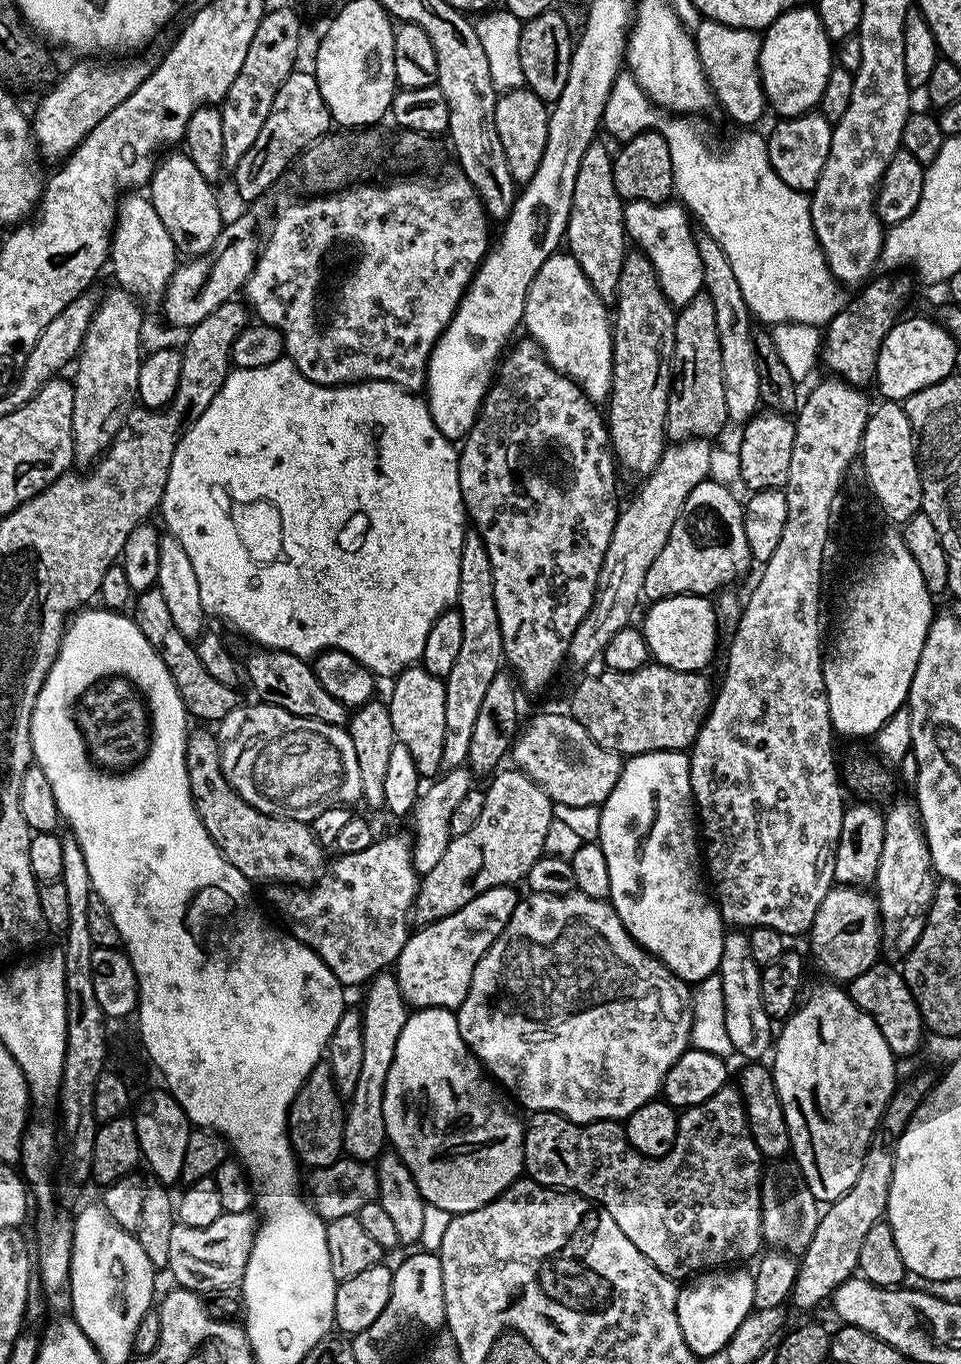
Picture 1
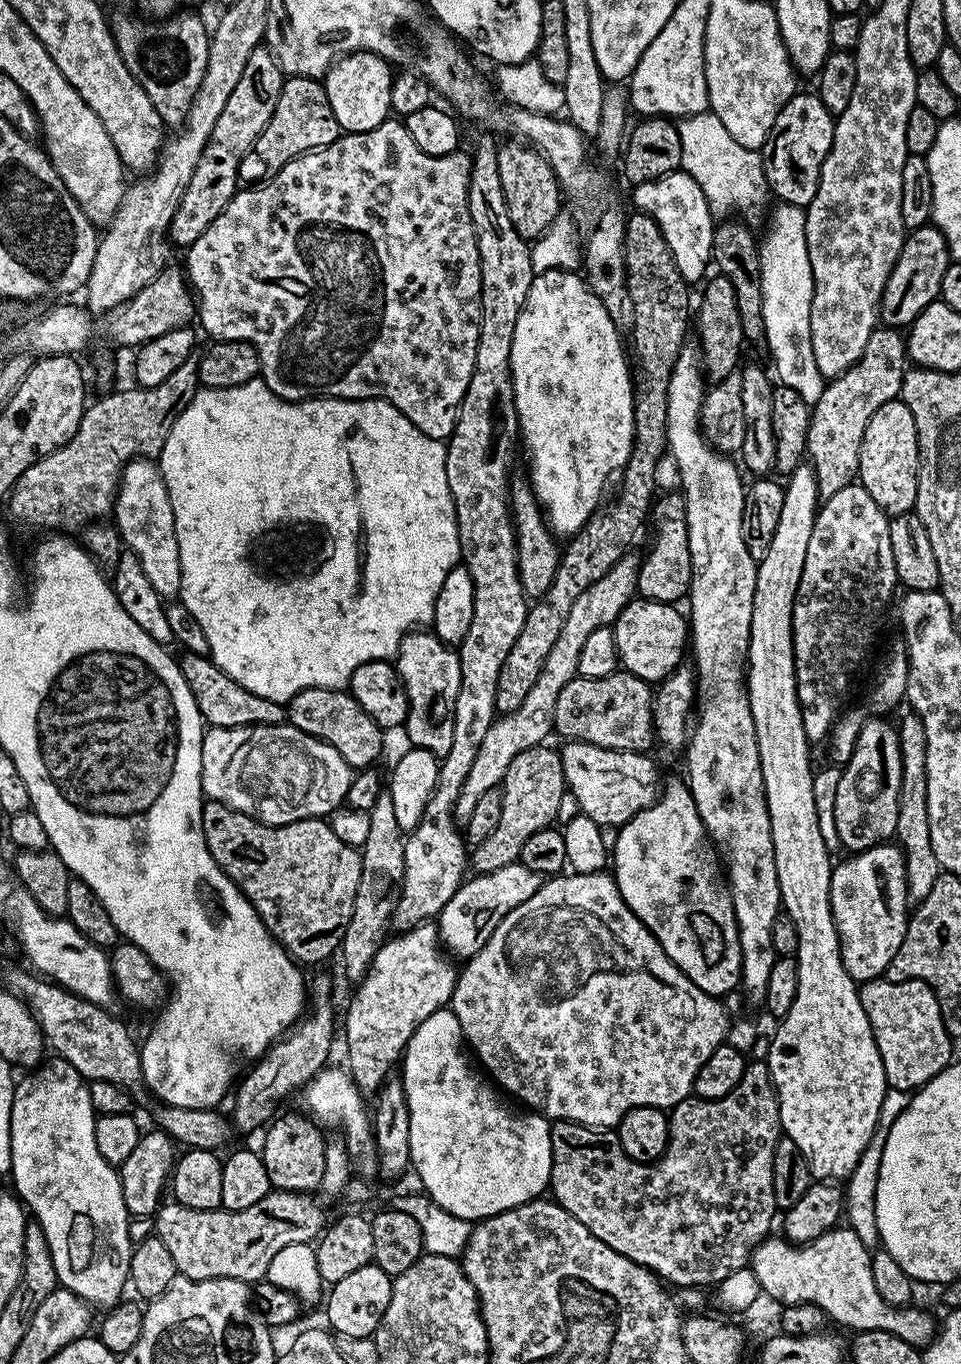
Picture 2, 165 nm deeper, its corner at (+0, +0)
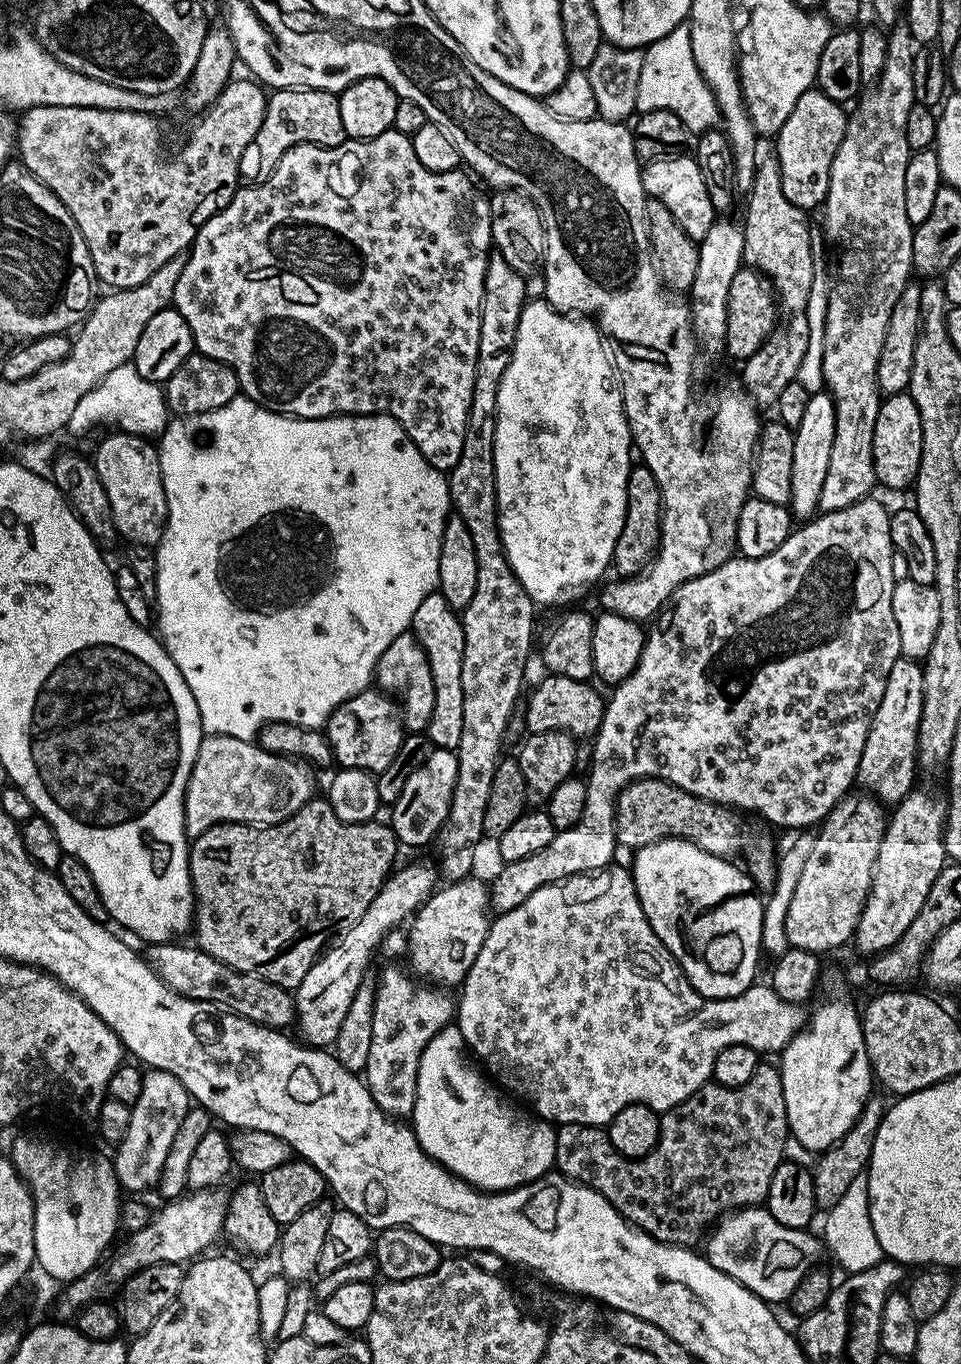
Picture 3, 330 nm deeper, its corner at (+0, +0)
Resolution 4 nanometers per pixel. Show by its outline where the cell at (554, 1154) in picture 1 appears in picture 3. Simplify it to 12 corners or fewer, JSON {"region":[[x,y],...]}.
{"region":[[780,1069],[709,1082],[641,1160],[556,1128],[561,1176],[692,1246],[767,1201],[789,1139]]}

